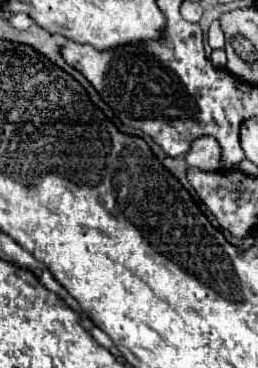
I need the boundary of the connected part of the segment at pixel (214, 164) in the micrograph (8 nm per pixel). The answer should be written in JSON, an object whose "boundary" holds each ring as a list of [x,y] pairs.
{"boundary":[[[210,136],[194,140],[186,152],[186,162],[188,166],[196,166],[204,172],[220,170],[220,144],[216,144],[216,140]]]}

